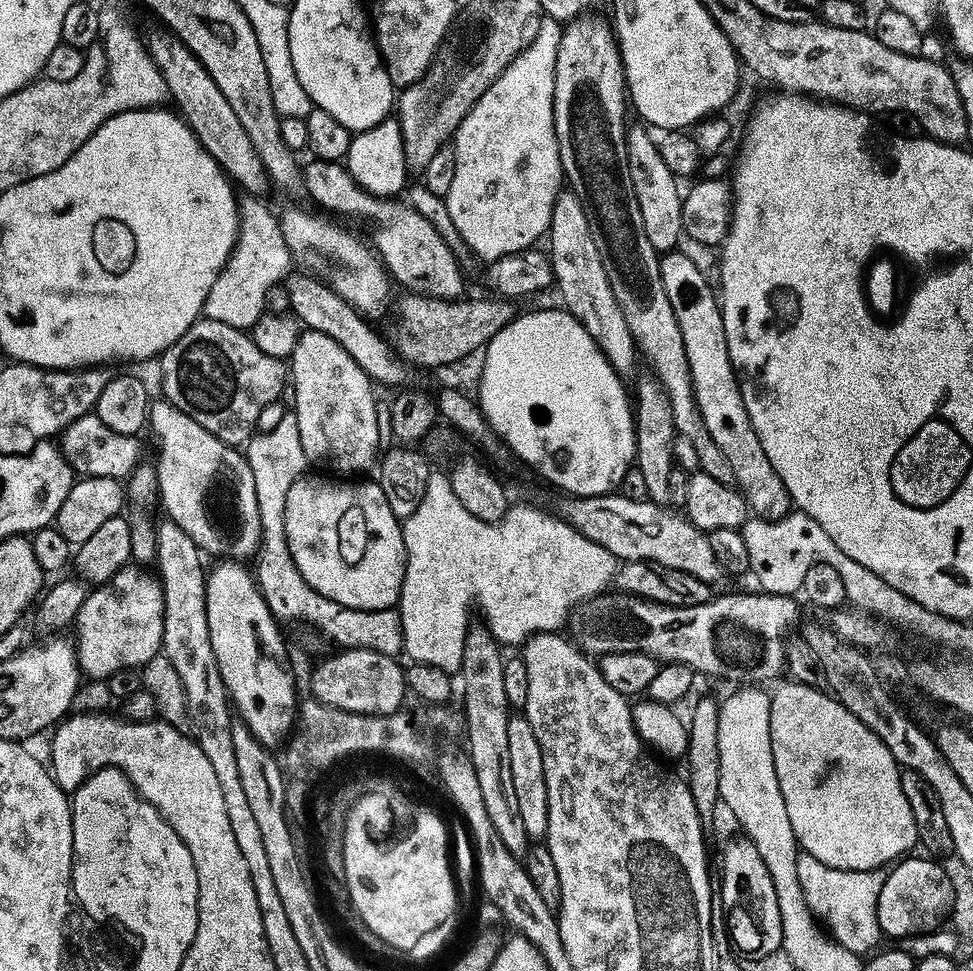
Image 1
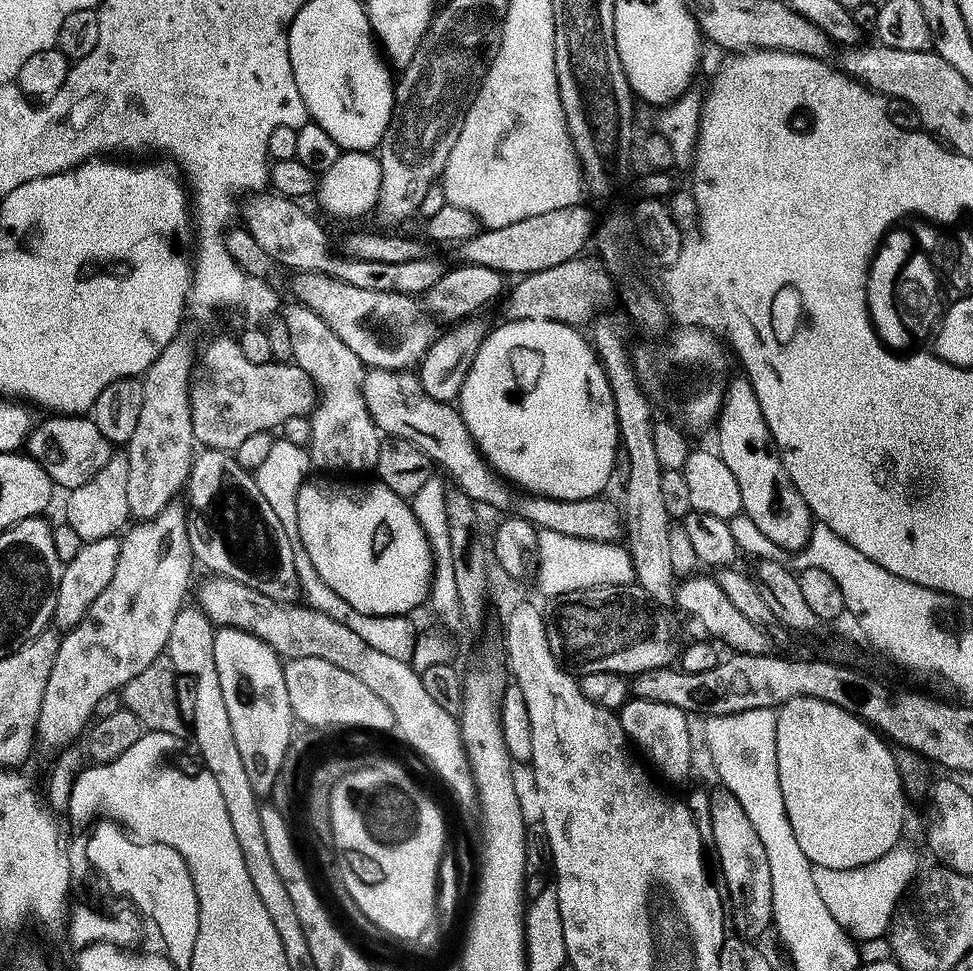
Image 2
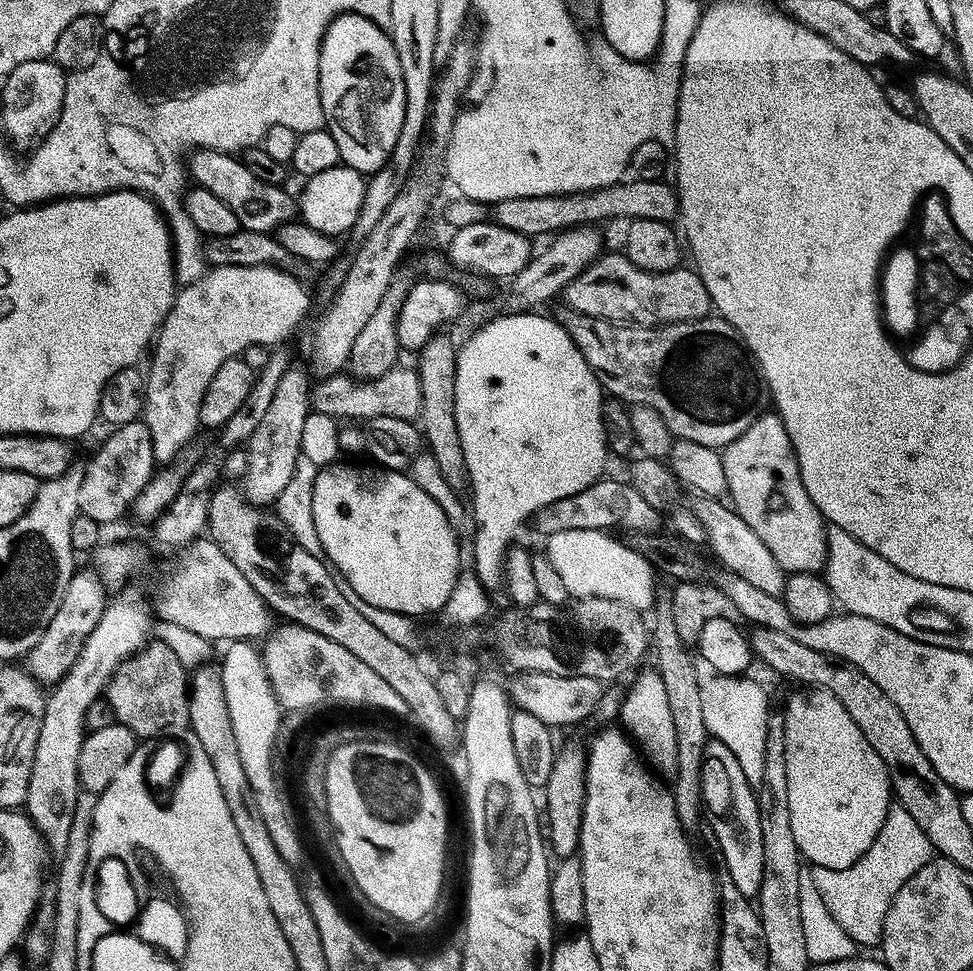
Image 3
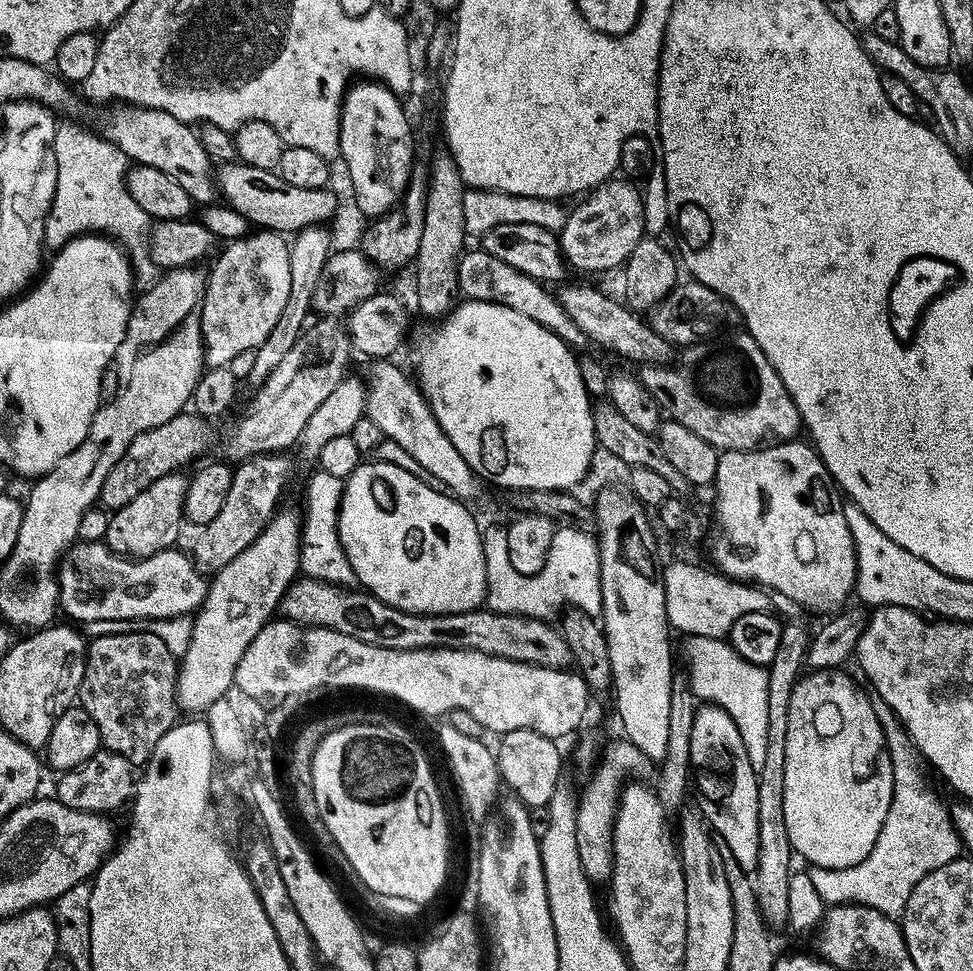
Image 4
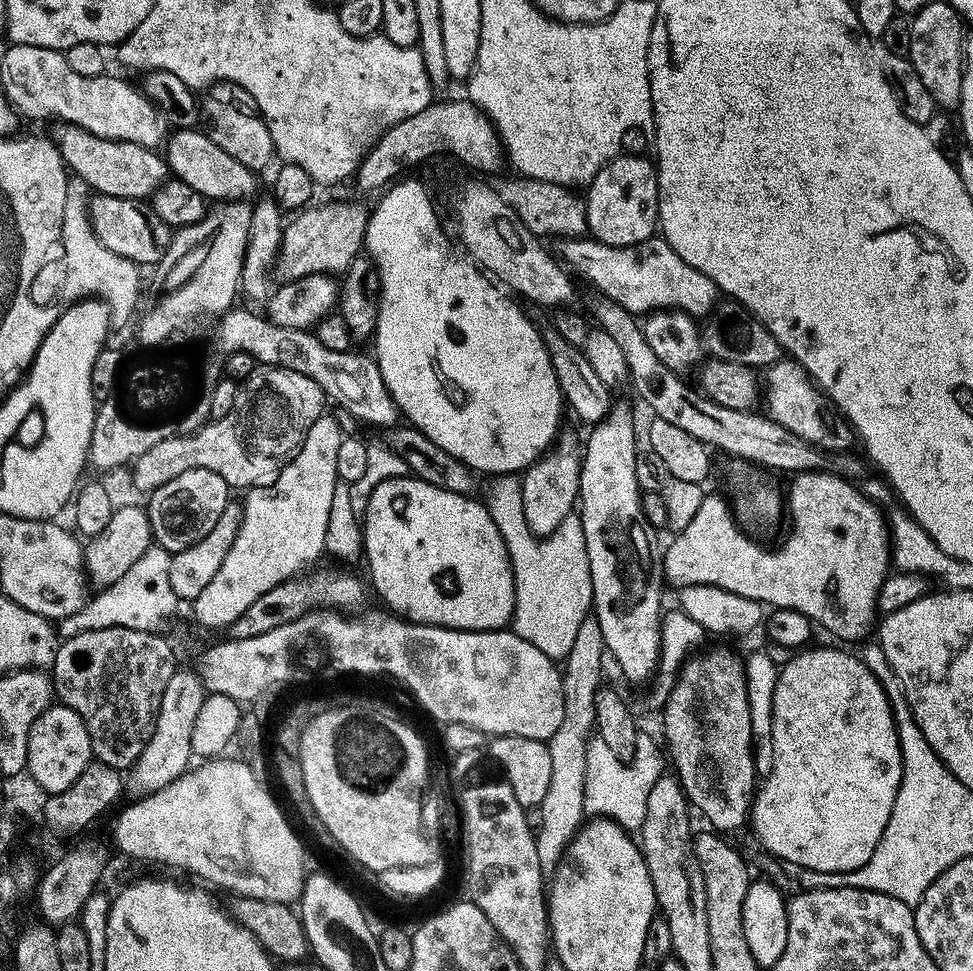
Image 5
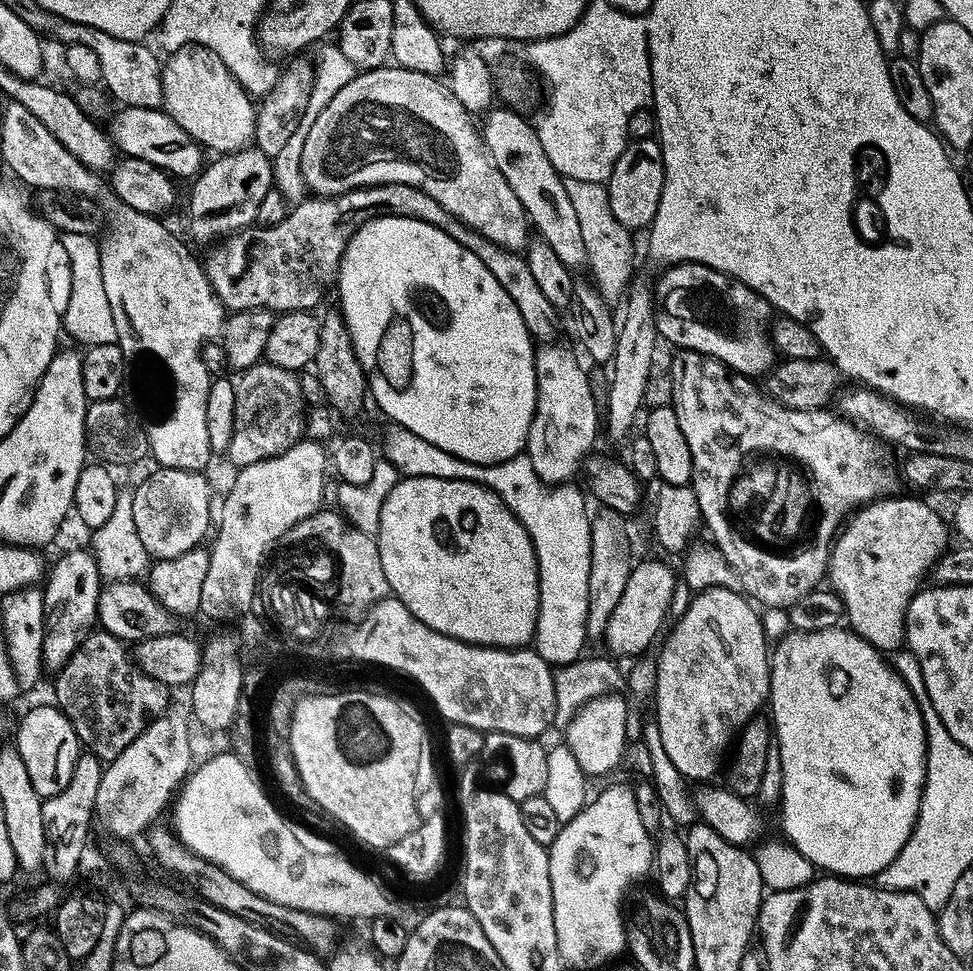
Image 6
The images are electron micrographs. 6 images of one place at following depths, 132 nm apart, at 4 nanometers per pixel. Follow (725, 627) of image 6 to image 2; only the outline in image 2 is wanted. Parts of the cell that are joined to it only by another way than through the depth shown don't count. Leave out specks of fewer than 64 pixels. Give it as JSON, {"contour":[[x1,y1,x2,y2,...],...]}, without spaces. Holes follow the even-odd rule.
{"contour":[[725,799,724,808,732,812,729,816,719,817,714,823,714,854,720,859,718,871,724,876,729,887,727,903,730,908,730,920,736,923,735,931,745,938,757,938,764,931,769,931,772,924,772,887,770,886,770,862,766,862,766,850,750,826,750,818,740,815,738,802]]}

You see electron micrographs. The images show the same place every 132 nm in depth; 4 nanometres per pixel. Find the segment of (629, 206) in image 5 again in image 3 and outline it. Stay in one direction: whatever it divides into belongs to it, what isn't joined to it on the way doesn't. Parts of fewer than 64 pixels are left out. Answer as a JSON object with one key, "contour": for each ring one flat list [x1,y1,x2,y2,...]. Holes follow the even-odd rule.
{"contour":[[581,226,578,228,566,228,563,232,553,235,547,241,544,253,533,255,528,265,518,273,511,281,512,297,508,300,507,311,515,314,521,310,532,310,535,304,544,304,547,300,557,299,558,294,563,293,564,287,574,277,592,263,597,256,601,255,600,236,597,229,592,226]]}

